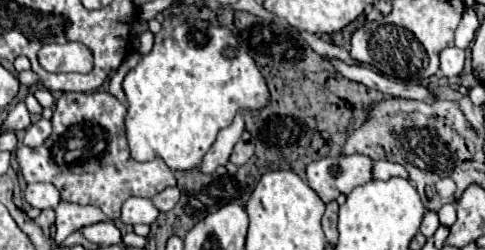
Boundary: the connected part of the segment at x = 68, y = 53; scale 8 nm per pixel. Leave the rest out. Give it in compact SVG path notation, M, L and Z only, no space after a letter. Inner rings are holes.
M66 42L66 44L46 44L38 52L38 60L44 70L48 72L90 72L92 52L80 42Z

